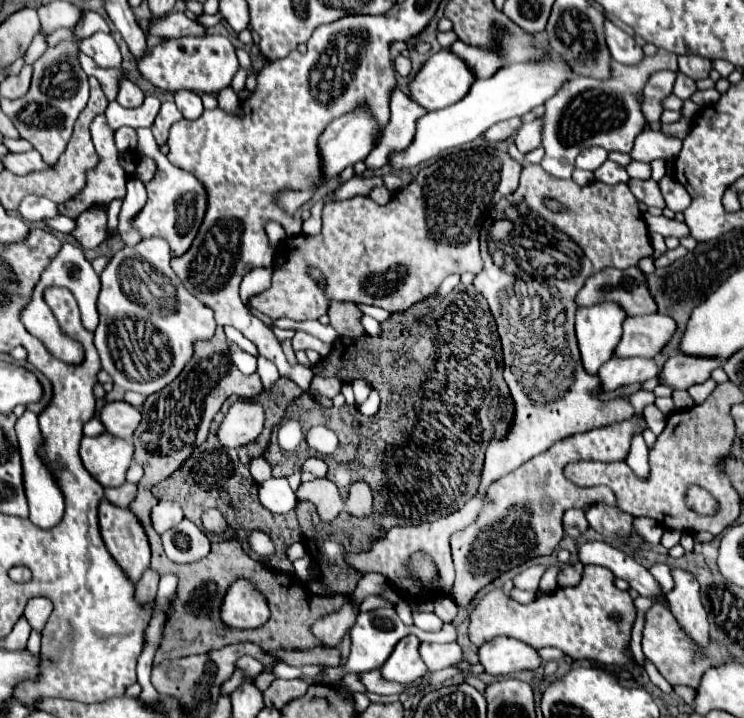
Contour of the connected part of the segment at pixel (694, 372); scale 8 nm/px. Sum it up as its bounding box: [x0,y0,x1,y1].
[661,355,723,389]

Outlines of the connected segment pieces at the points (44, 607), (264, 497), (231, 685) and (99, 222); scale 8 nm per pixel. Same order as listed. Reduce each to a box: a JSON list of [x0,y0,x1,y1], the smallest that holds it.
[[25,597,53,631],[259,479,297,513],[221,669,244,696],[73,211,107,249]]

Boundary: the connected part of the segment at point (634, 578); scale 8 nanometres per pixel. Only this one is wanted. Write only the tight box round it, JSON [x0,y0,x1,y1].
[577,541,659,597]

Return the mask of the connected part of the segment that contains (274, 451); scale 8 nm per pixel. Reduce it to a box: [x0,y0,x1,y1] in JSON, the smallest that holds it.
[265,429,301,477]

